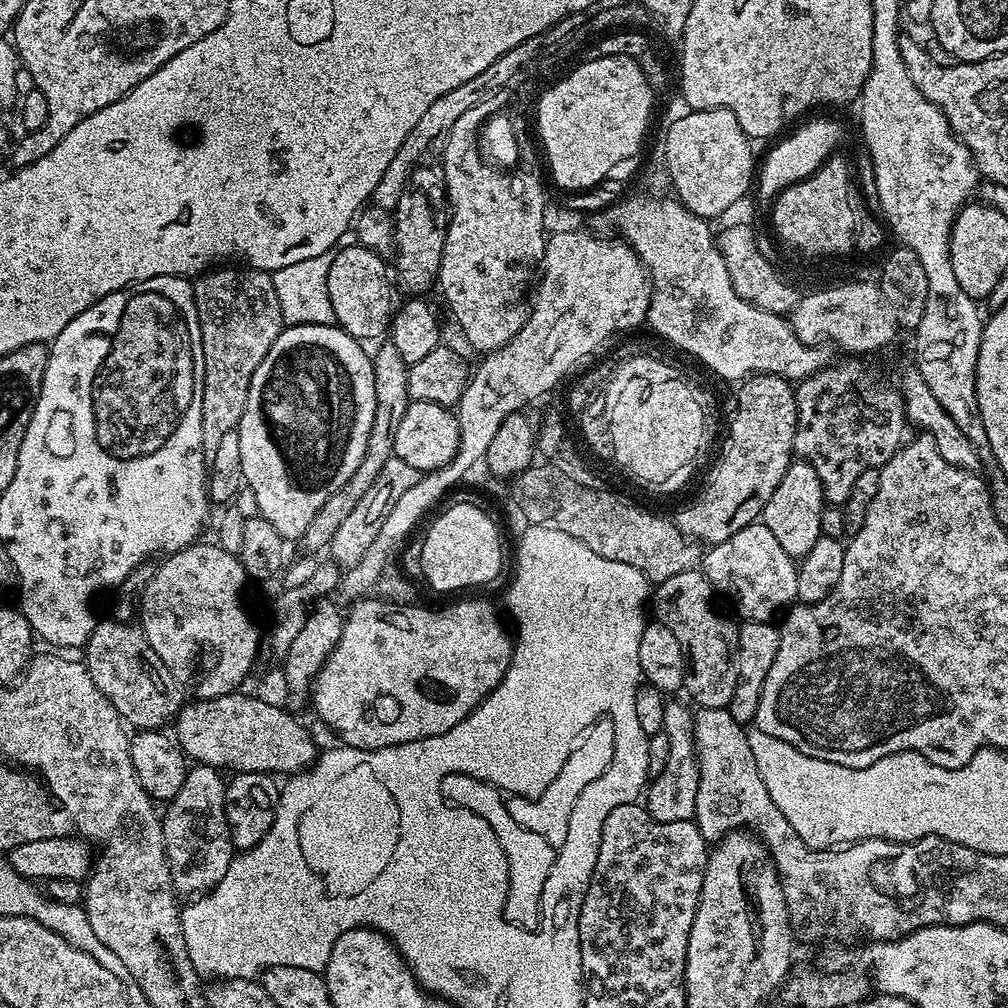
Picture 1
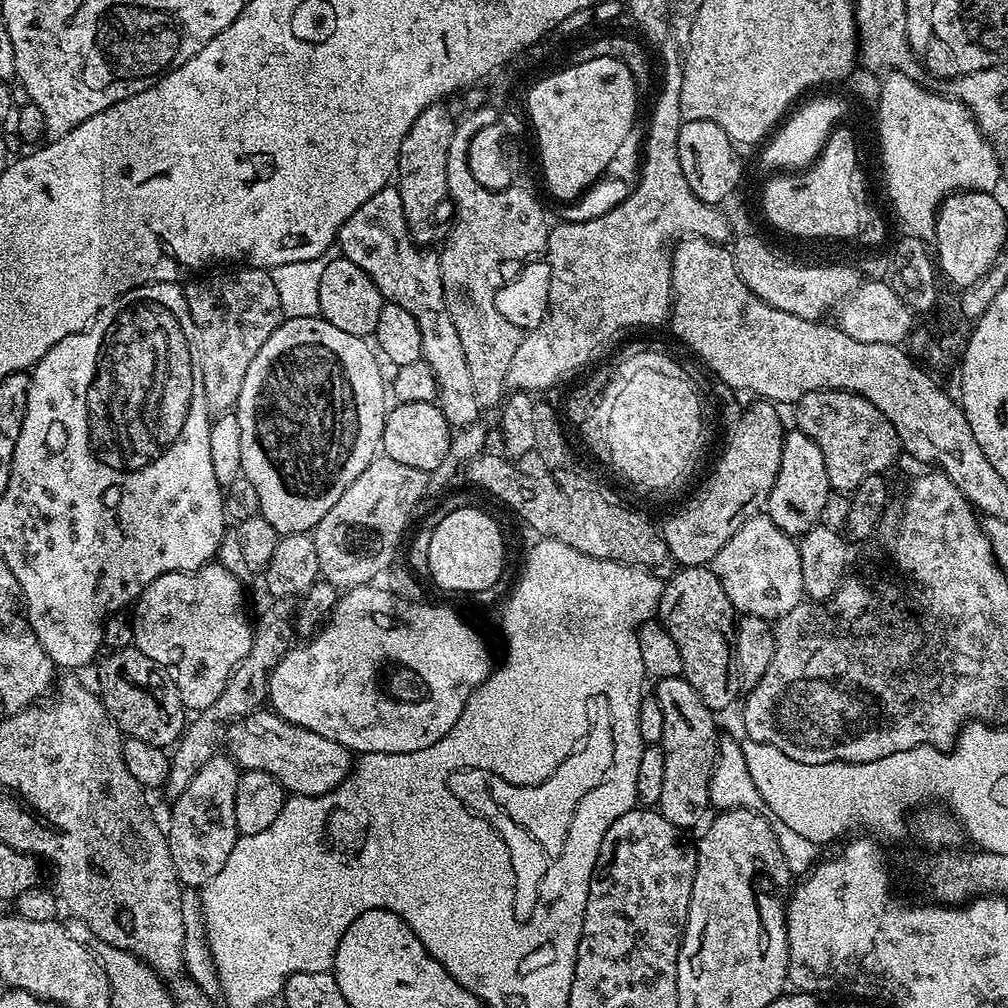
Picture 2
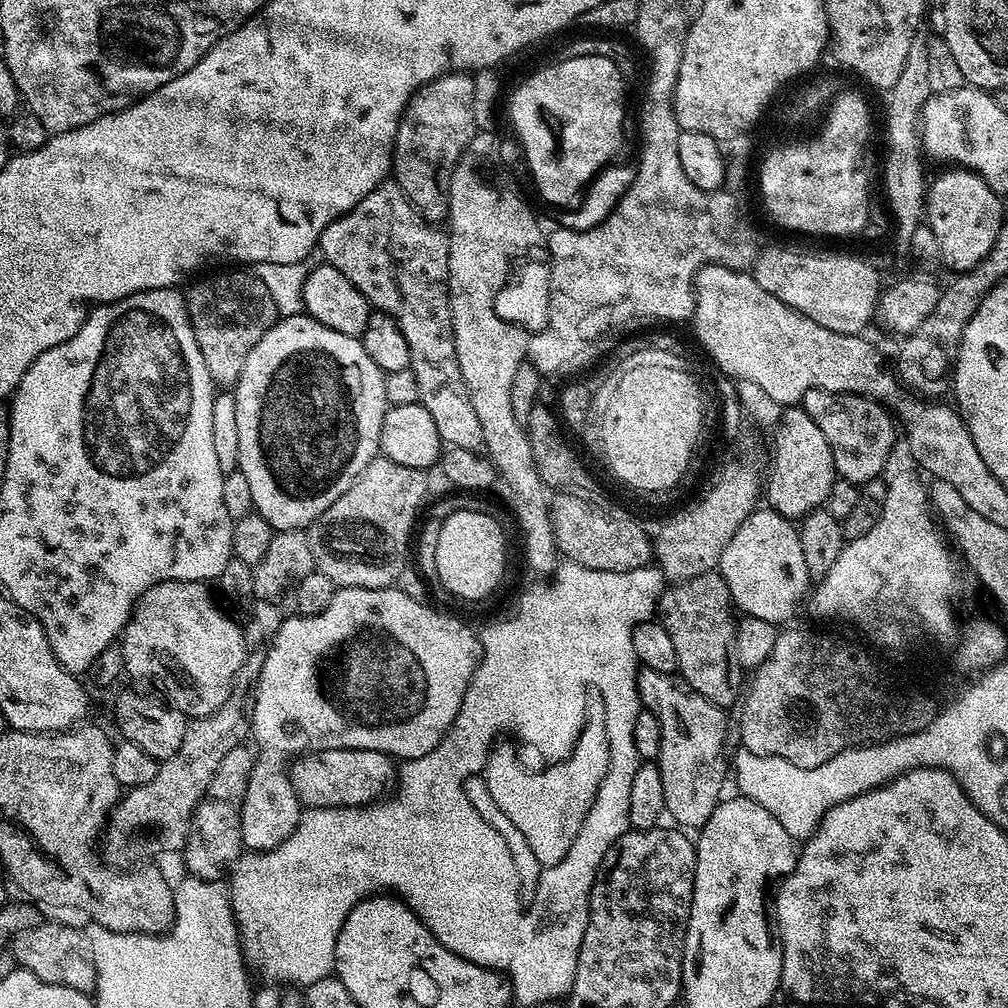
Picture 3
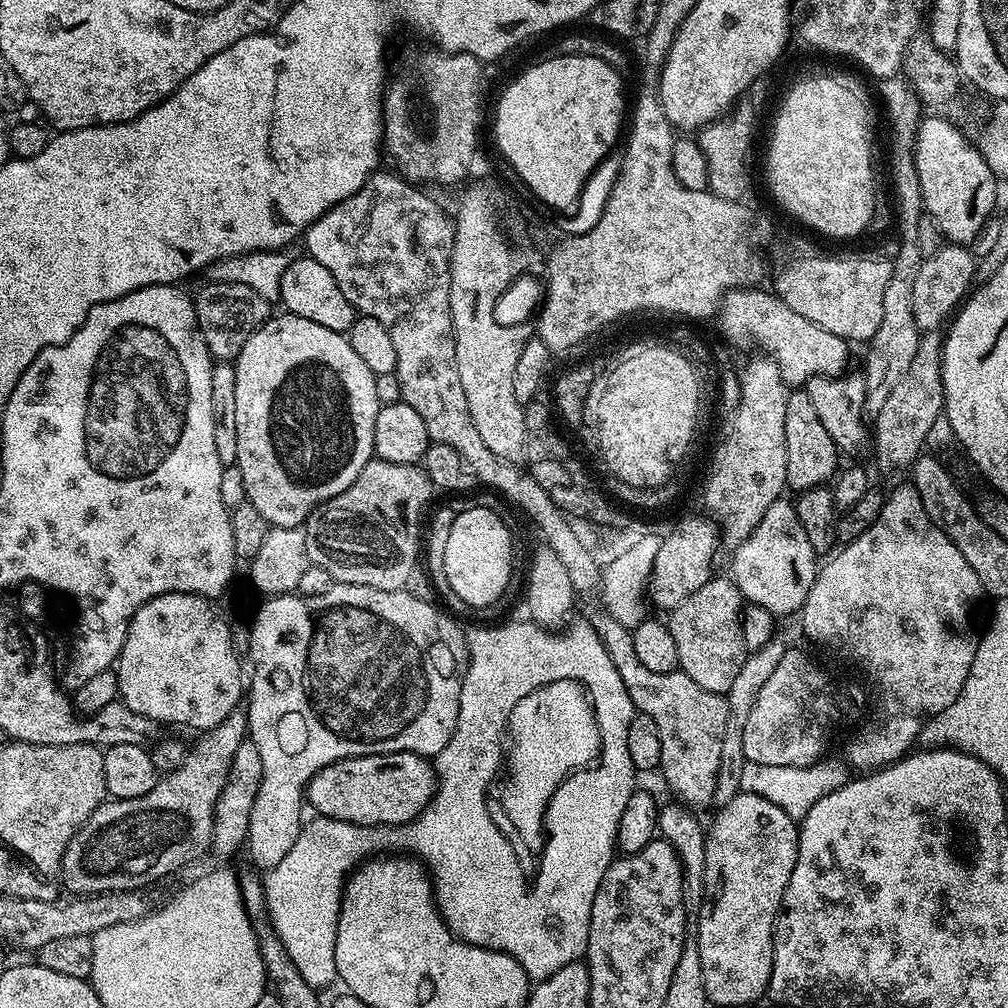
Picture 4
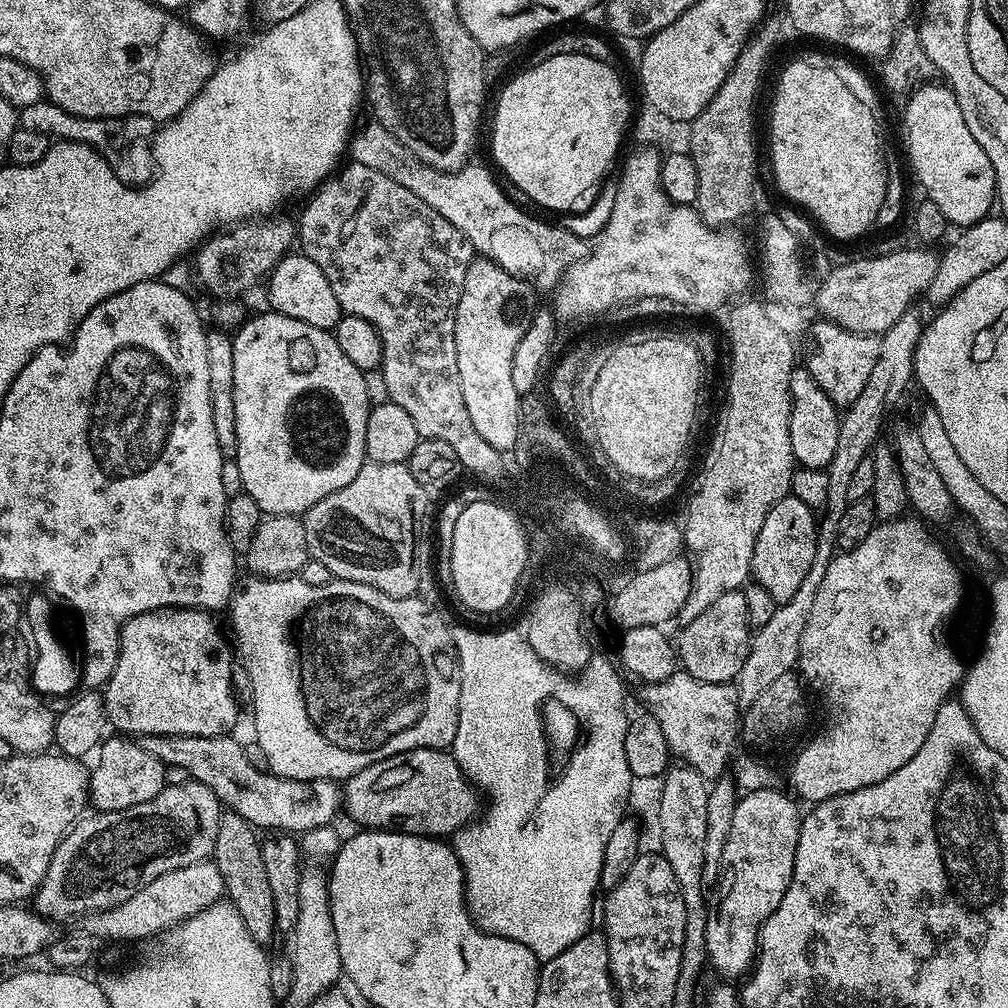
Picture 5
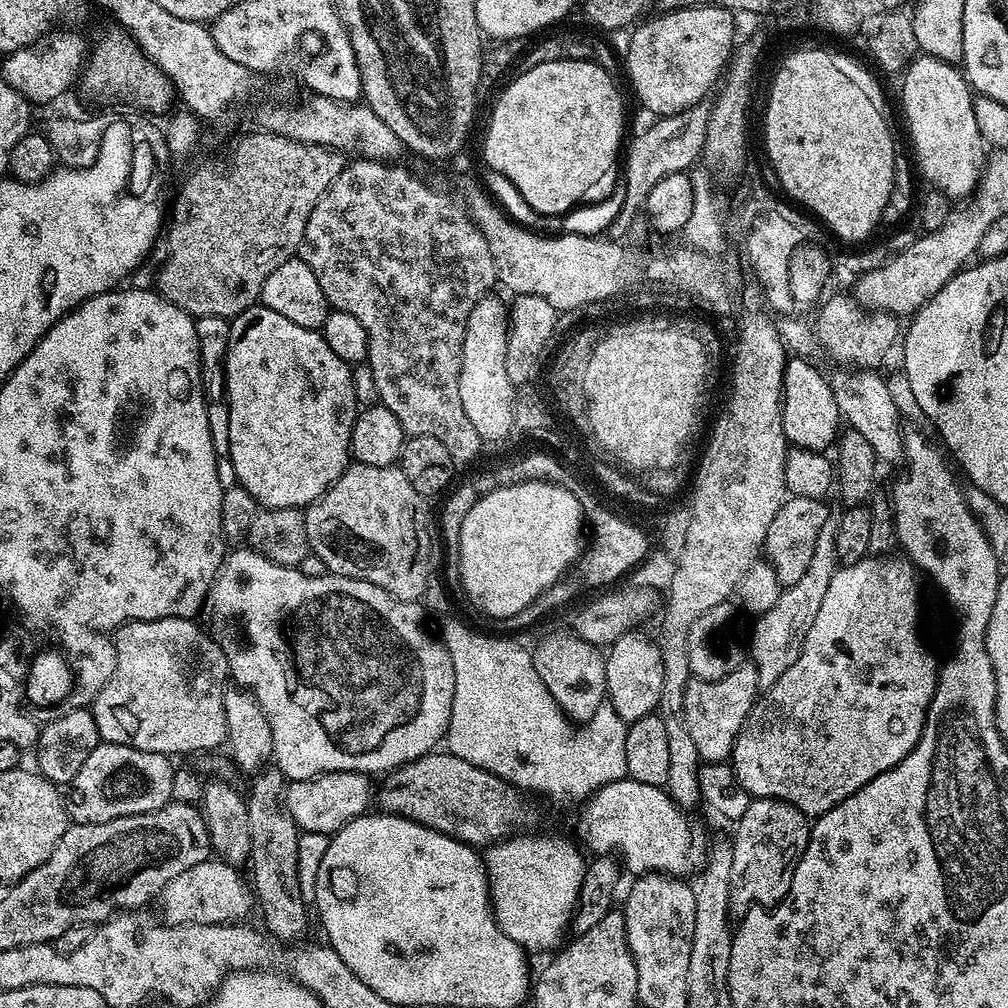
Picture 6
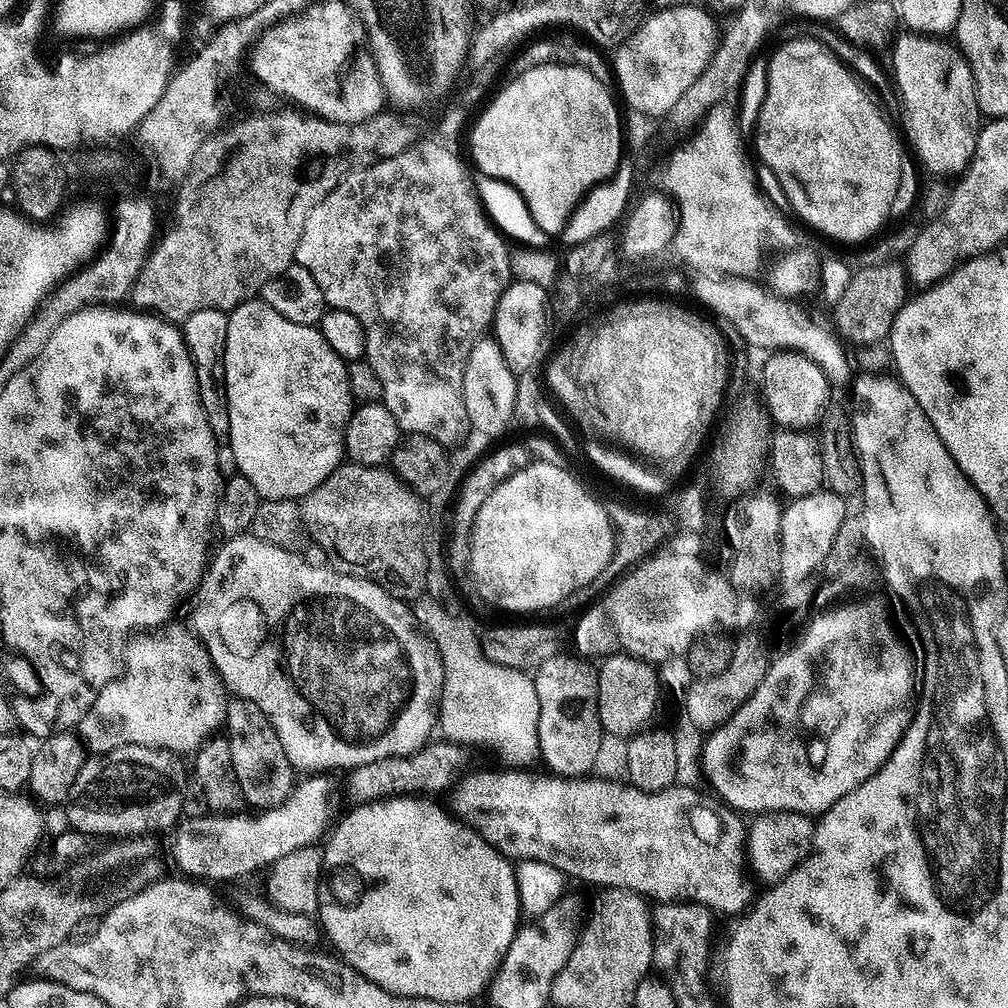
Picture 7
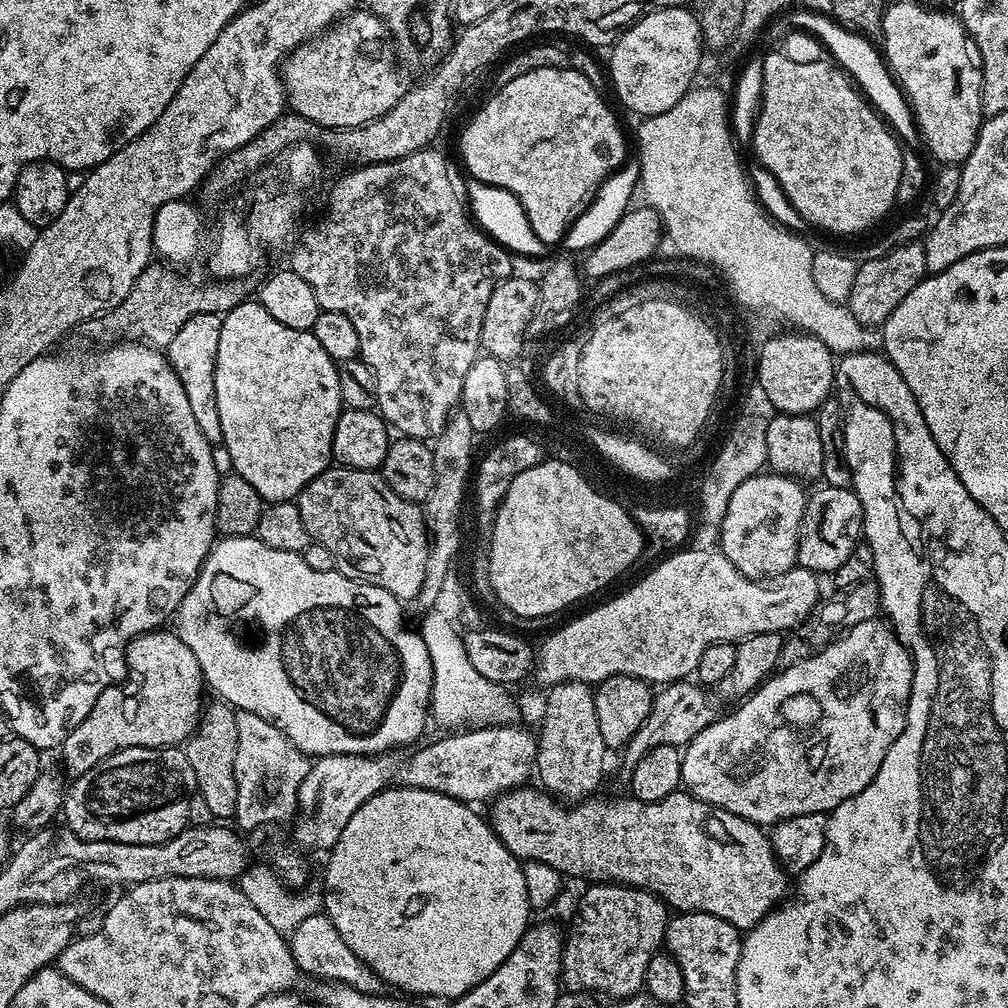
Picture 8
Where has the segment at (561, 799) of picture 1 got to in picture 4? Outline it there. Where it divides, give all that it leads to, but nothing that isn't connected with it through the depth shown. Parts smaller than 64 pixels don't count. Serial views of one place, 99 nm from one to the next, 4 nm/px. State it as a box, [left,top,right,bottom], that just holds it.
[499,684,601,854]

